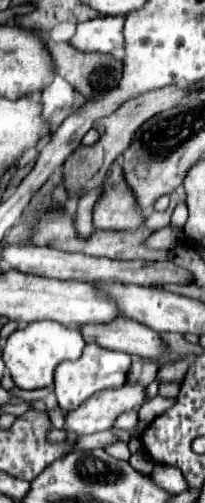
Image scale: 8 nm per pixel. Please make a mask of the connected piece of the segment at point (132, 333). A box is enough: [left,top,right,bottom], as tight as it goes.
[81,318,165,358]

